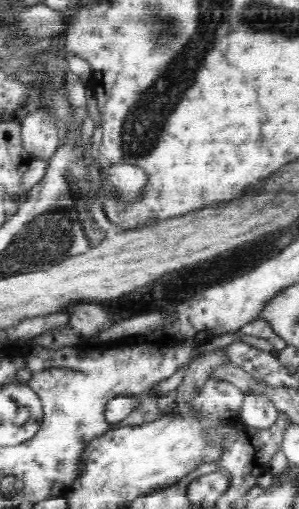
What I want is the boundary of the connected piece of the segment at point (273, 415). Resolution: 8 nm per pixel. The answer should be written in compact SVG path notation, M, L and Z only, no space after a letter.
M246 393L242 399L240 413L244 424L267 429L276 422L279 410L266 395Z

